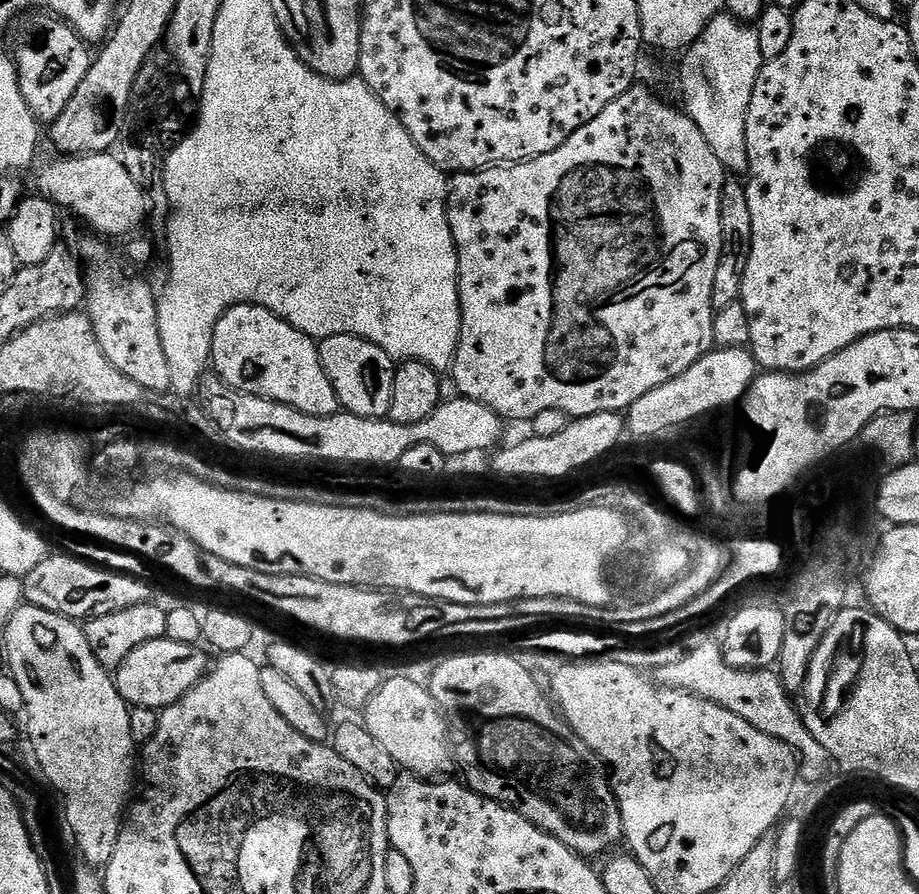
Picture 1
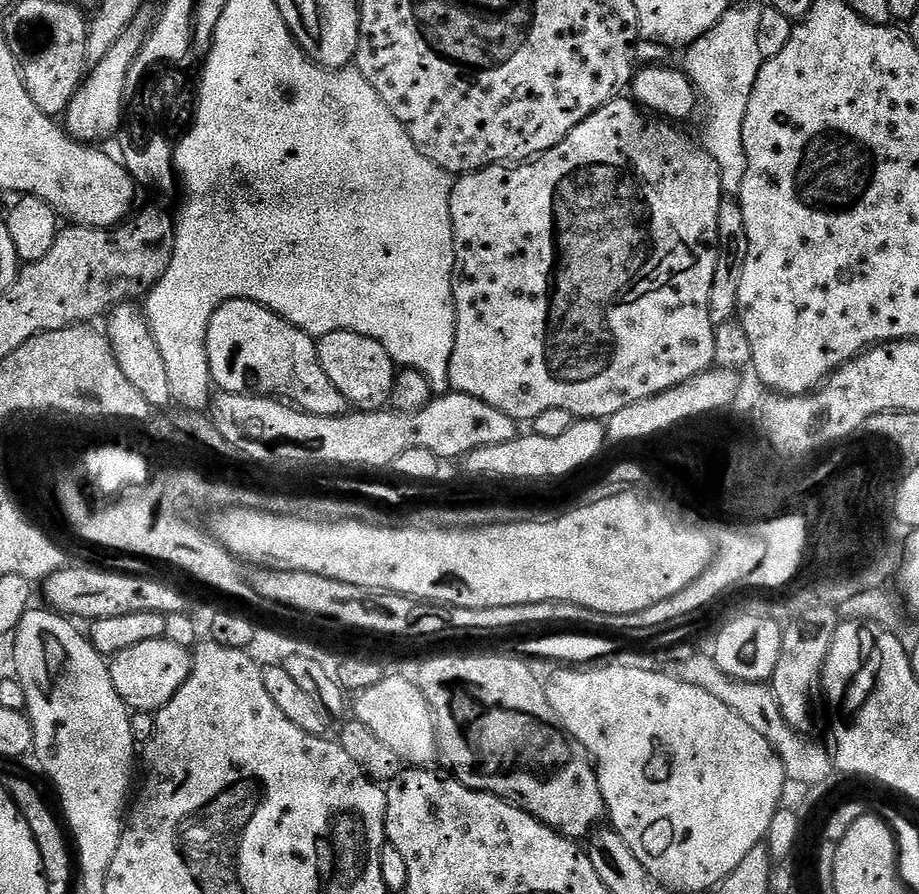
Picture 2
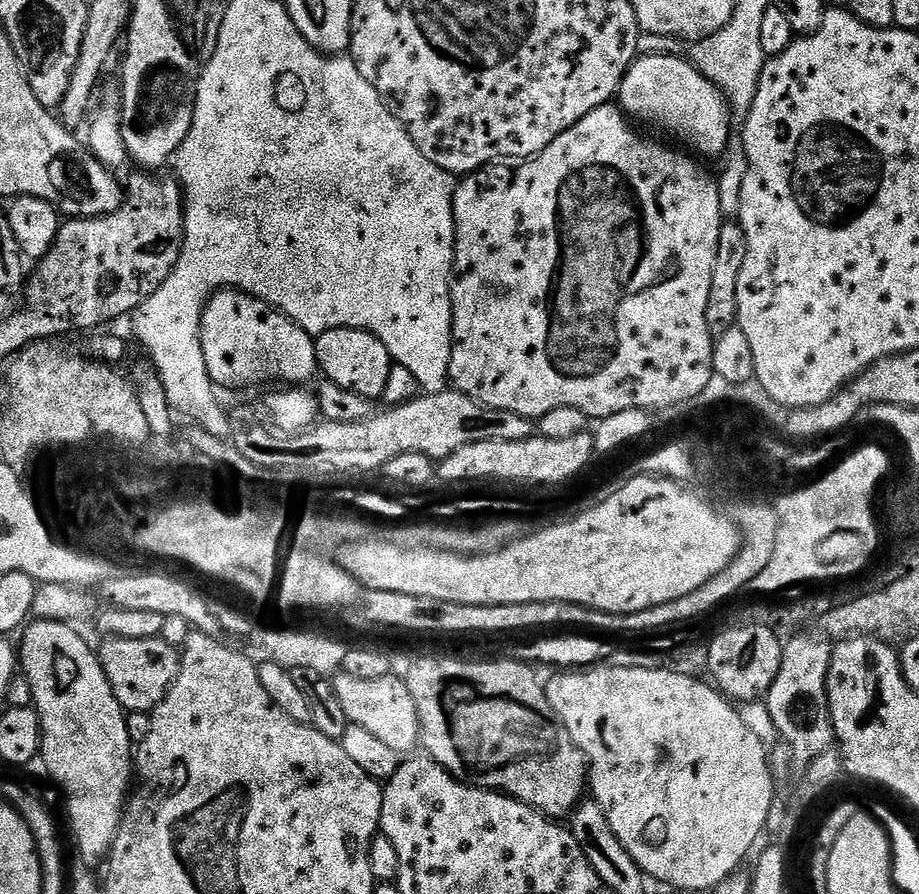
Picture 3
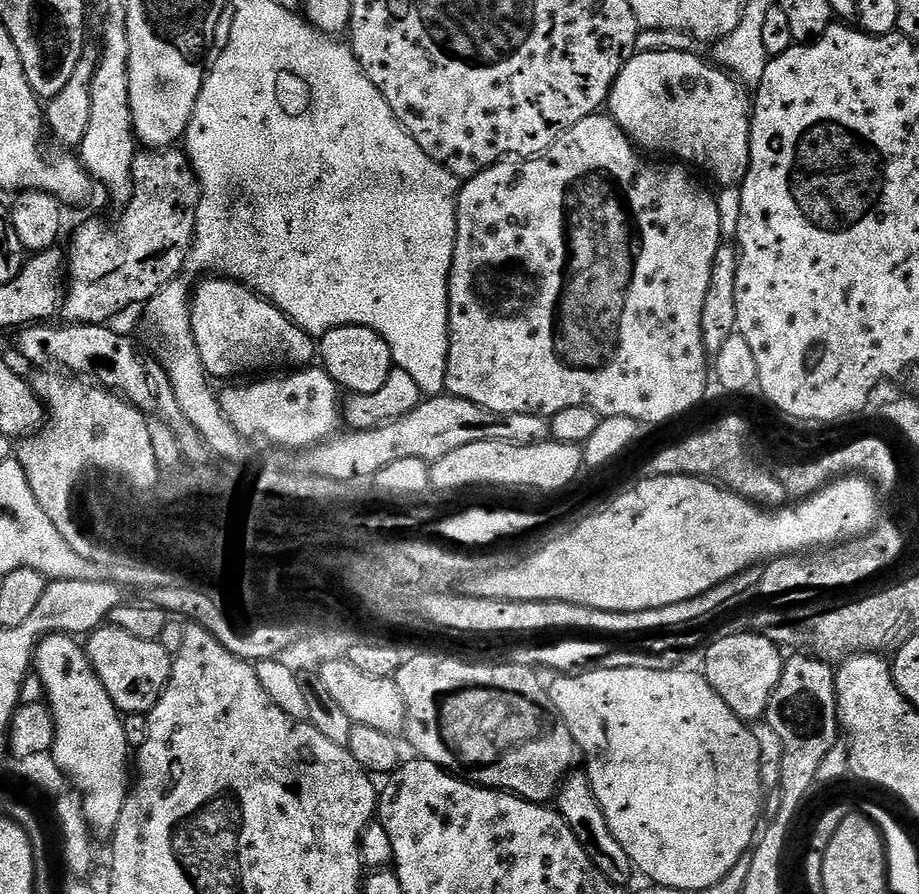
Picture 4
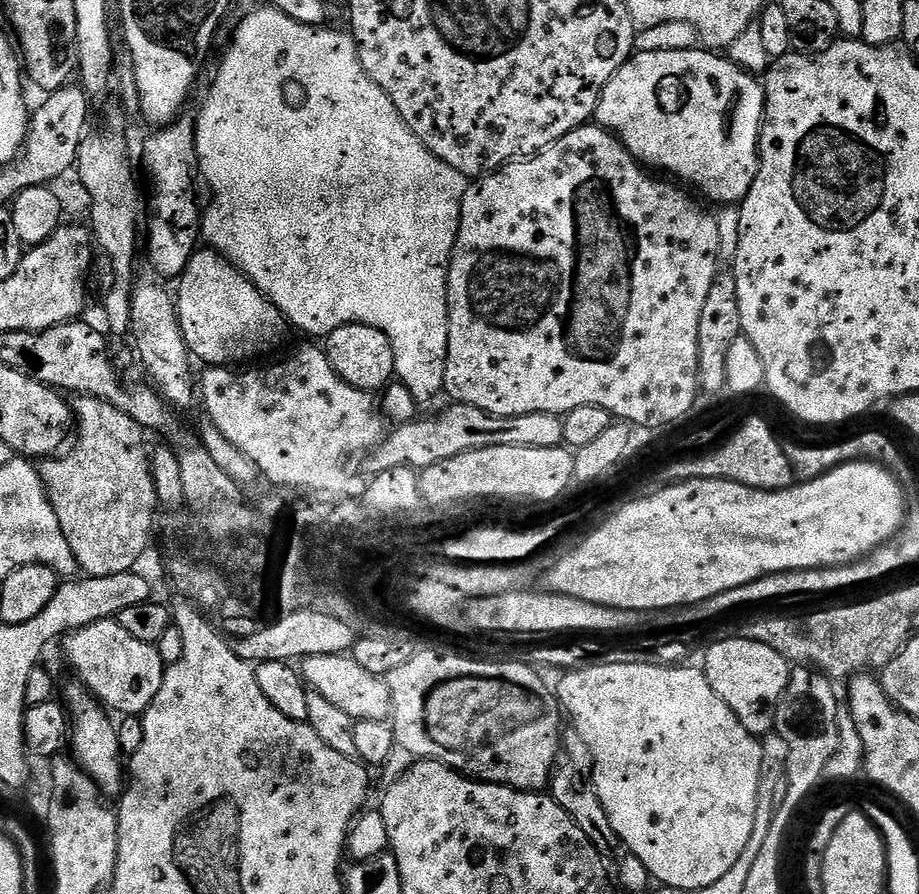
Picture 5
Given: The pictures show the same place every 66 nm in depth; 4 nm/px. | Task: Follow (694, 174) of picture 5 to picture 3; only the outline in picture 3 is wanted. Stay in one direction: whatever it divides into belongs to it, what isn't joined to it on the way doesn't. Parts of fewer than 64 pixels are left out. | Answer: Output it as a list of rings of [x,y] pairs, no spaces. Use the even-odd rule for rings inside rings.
[[[641,55],[624,75],[618,93],[618,104],[633,121],[645,120],[648,124],[657,124],[658,127],[681,136],[697,157],[720,158],[728,151],[728,142],[733,135],[728,102],[687,59]]]

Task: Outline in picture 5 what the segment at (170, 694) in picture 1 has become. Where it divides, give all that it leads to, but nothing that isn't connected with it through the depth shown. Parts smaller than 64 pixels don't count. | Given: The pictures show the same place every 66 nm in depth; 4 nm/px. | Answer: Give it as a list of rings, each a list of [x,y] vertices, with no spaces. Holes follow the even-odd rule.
[[[119,619],[99,620],[90,626],[79,628],[63,644],[68,664],[76,671],[75,679],[105,709],[113,713],[120,712],[121,717],[140,716],[150,706],[150,702],[154,702],[158,690],[162,690],[166,665],[160,657],[159,647],[138,642],[138,638],[122,628]]]

